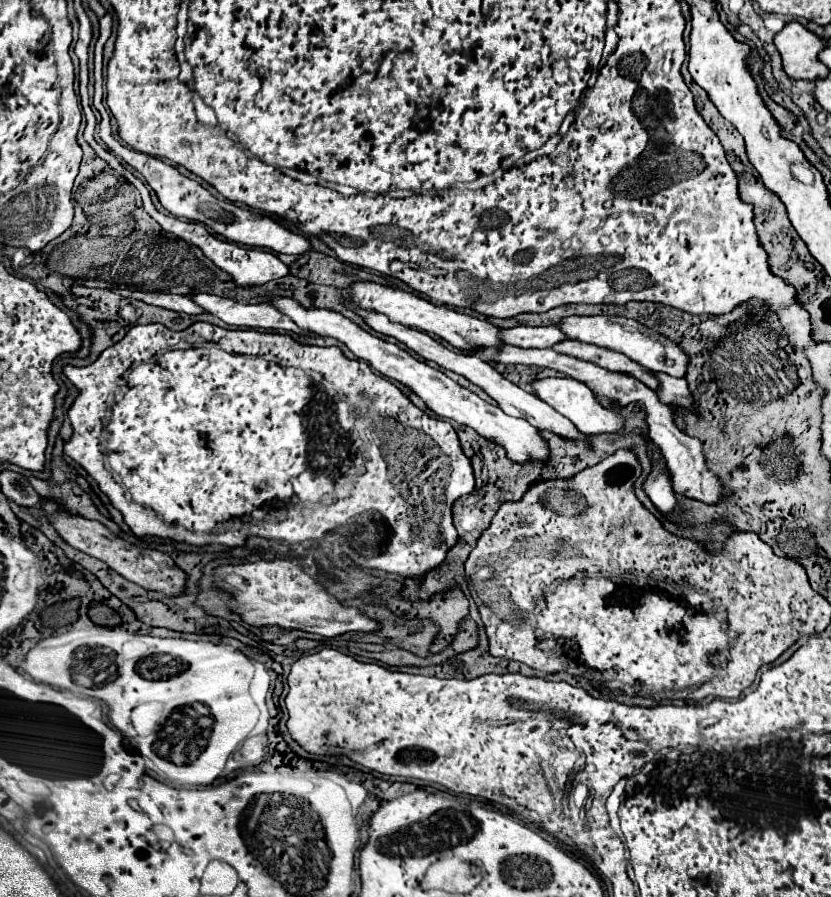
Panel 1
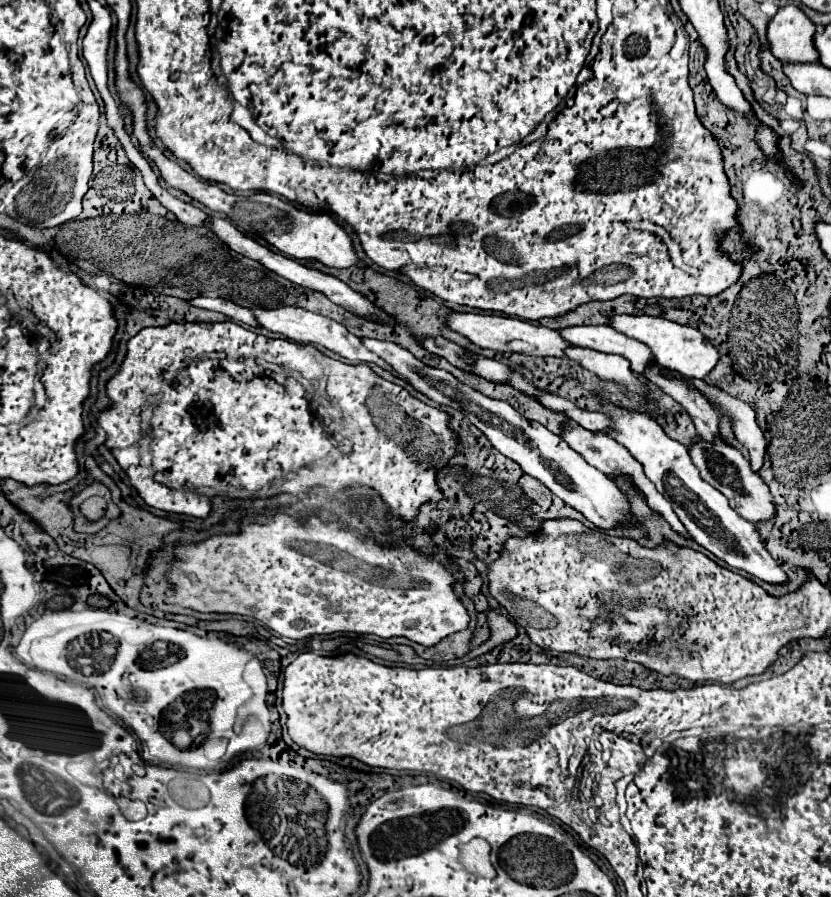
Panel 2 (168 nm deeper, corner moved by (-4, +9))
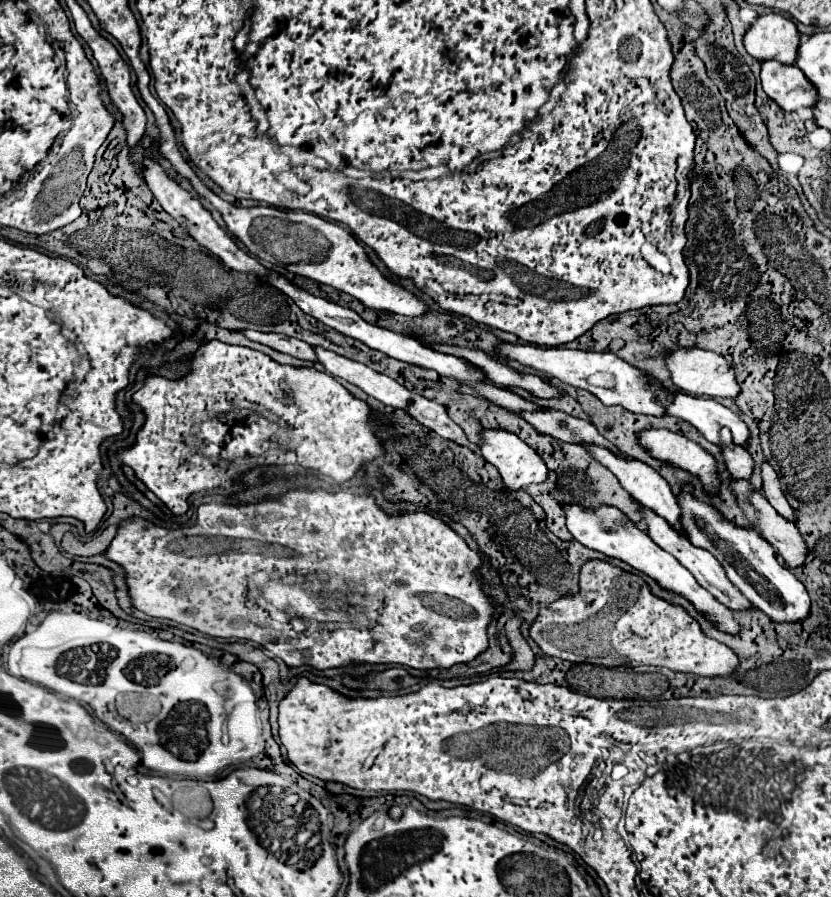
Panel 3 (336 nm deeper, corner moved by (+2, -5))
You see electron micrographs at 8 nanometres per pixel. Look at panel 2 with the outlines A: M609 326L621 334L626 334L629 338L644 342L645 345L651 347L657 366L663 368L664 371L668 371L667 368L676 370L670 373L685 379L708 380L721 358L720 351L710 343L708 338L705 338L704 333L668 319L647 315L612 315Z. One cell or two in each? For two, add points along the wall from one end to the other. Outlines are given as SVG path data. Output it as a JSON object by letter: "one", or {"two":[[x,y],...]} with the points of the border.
{"A":"one"}

